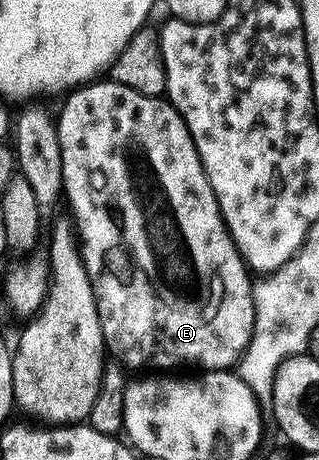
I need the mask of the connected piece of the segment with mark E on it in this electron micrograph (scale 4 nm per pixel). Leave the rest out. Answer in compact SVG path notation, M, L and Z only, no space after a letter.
M93 80L82 84L68 95L69 99L61 106L61 115L56 115L59 148L63 160L63 192L69 196L73 208L75 234L79 239L81 258L93 285L93 295L97 301L97 311L101 321L101 336L106 347L113 346L112 353L120 358L126 367L158 366L158 371L169 372L172 366L201 366L206 371L224 370L232 367L245 353L253 335L255 308L253 307L253 287L250 271L241 253L233 247L229 231L219 212L215 192L205 175L203 164L197 155L195 144L189 135L187 124L179 112L164 97L143 96L131 88L112 80Z

